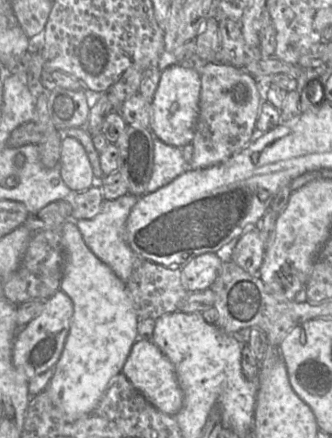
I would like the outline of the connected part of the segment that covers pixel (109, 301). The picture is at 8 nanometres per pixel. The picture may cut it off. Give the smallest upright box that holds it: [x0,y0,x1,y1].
[46,221,139,422]

